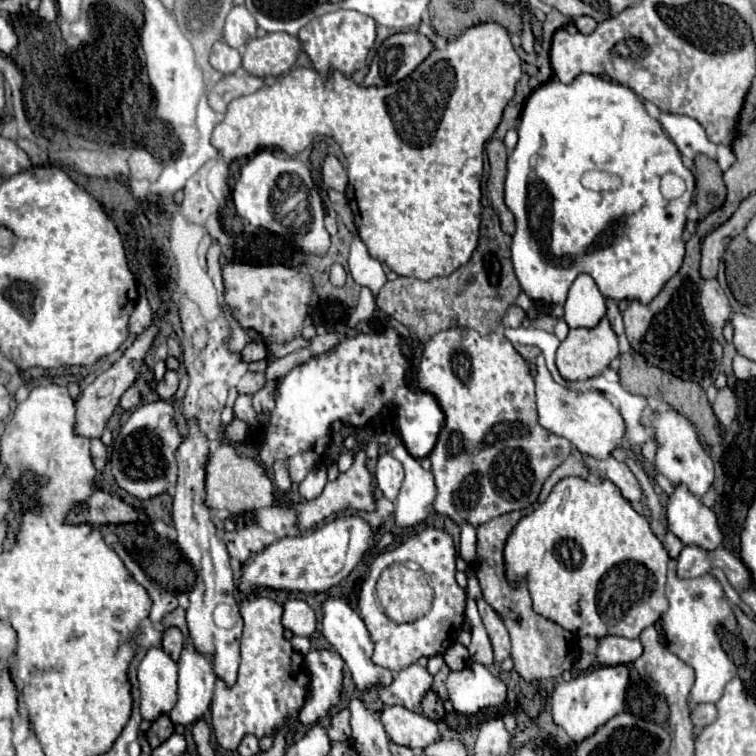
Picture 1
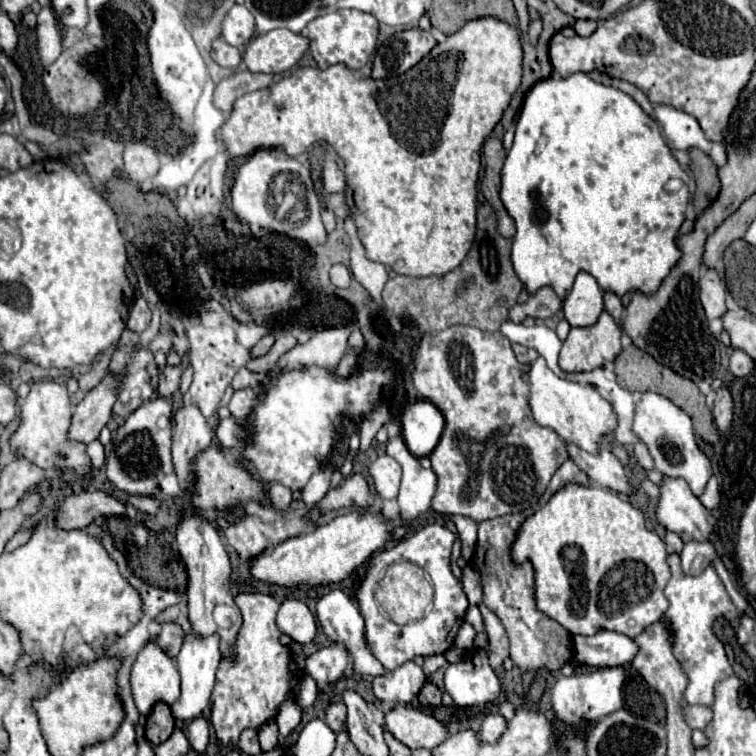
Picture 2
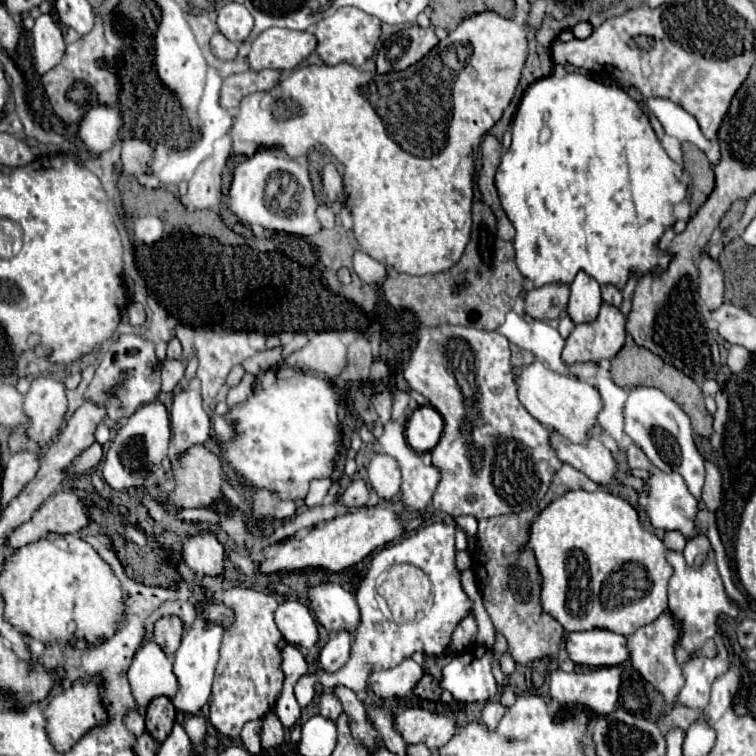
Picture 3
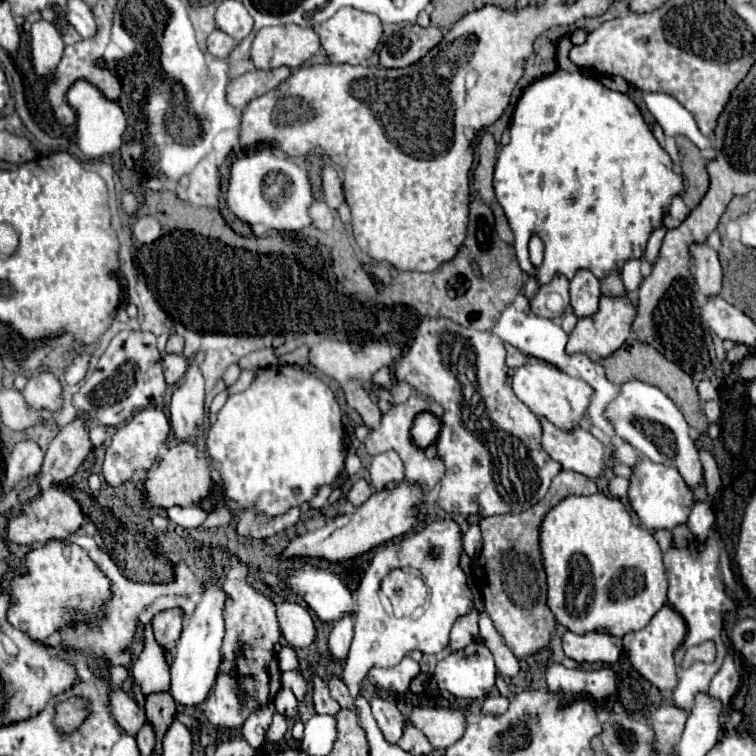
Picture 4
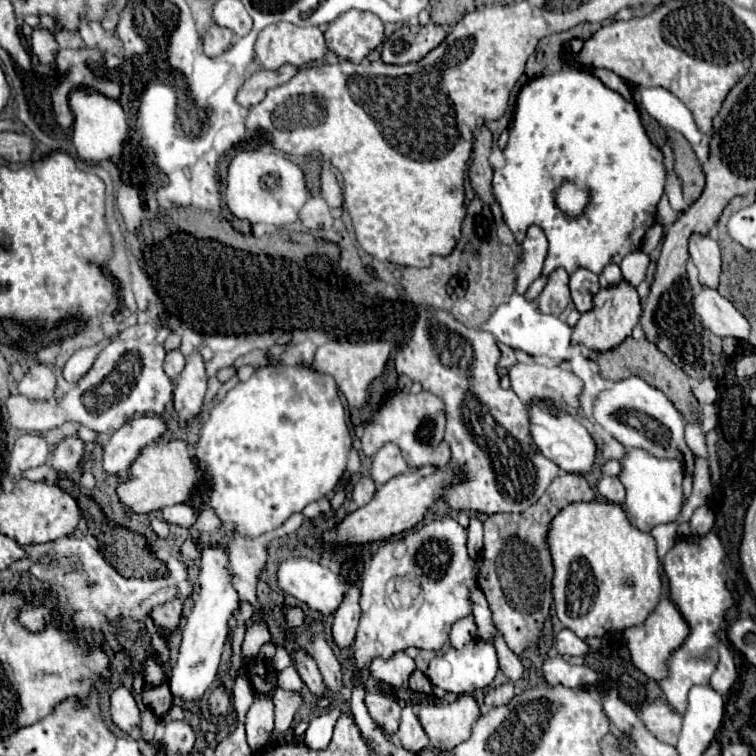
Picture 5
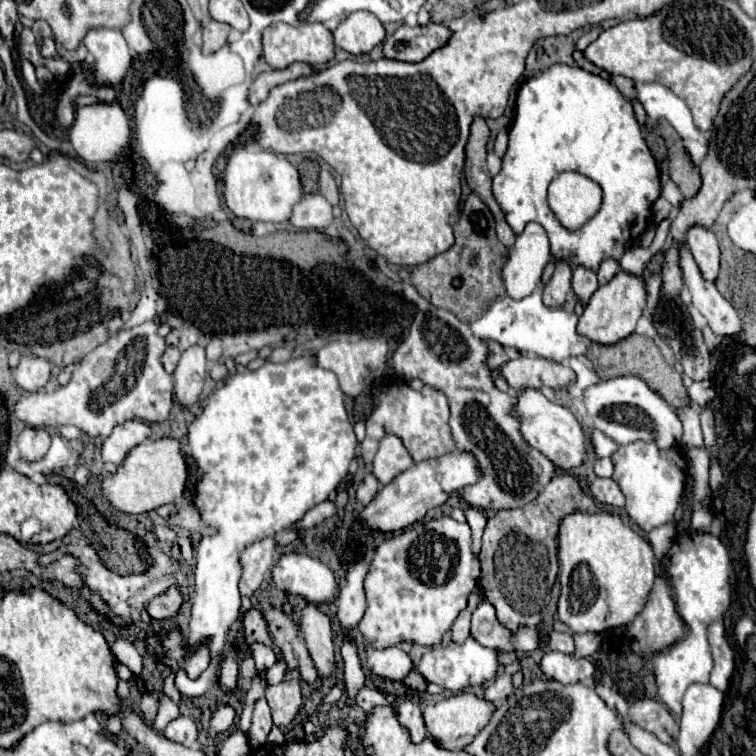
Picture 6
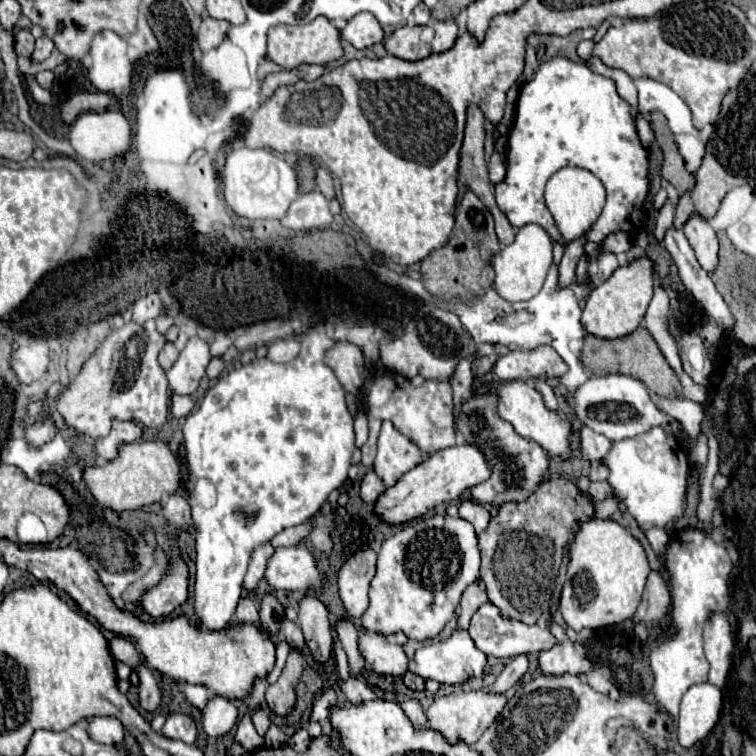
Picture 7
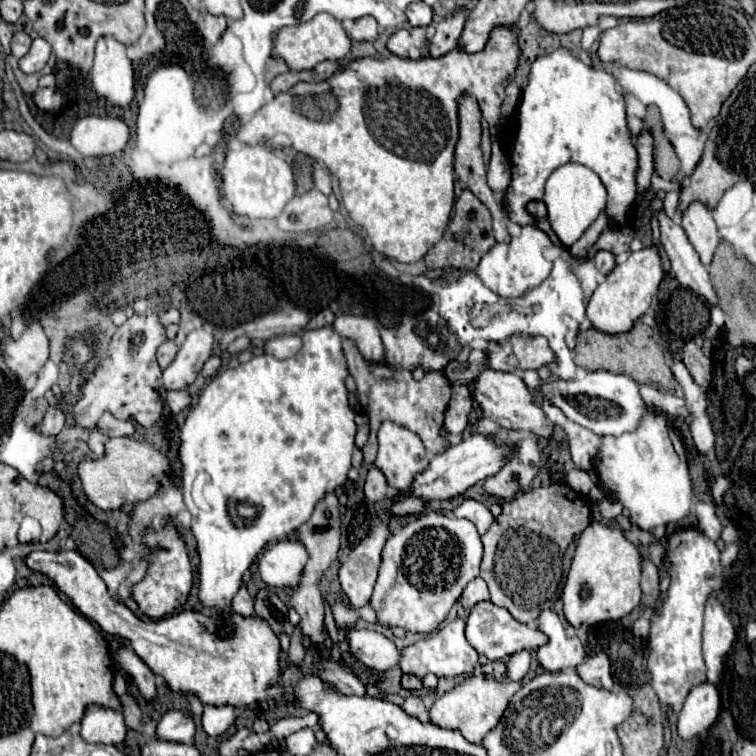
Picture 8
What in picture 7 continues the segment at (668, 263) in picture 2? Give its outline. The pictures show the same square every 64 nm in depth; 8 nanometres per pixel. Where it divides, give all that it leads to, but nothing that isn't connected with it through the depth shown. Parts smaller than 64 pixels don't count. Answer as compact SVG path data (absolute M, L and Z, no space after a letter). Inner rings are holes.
M558 56L558 58L544 62L536 70L534 78L530 82L526 82L518 94L516 124L508 138L506 176L502 182L498 182L494 186L496 202L512 226L520 228L520 226L534 222L534 224L540 224L548 232L548 236L554 244L562 244L562 246L568 244L564 240L564 236L560 236L560 230L556 228L556 222L544 202L546 182L550 180L552 174L556 174L560 168L566 168L566 166L578 166L578 168L592 172L606 188L606 206L604 206L602 214L598 216L598 220L584 232L584 236L586 236L584 254L590 260L600 256L600 252L604 250L602 240L608 234L614 234L618 230L622 230L626 234L634 234L636 230L640 230L642 208L644 208L644 202L650 192L650 162L648 162L648 152L638 138L636 124L630 114L630 104L618 96L616 86L610 78L592 72L582 62L570 62L570 60Z

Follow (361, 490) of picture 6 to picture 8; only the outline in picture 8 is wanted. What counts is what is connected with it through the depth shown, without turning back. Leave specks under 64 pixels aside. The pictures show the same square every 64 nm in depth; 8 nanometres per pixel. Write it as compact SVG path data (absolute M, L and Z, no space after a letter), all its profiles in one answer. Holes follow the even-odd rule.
M370 468L366 482L364 482L366 500L368 502L380 502L386 498L386 490L388 490L388 484L386 484L384 474L378 468Z

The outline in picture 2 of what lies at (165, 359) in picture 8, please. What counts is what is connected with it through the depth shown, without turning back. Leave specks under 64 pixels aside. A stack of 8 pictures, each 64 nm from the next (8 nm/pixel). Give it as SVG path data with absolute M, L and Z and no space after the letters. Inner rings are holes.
M166 366L164 372L160 374L160 384L158 384L158 392L164 398L170 398L180 386L180 368L176 366Z

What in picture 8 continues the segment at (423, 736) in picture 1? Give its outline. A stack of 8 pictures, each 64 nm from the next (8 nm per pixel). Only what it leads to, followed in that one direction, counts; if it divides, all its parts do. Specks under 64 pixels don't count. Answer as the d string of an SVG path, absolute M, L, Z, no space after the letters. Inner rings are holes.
M472 676L464 680L460 686L456 686L452 692L446 692L440 698L436 698L436 702L430 708L430 722L440 728L458 730L468 742L478 744L484 738L484 734L498 724L510 698L516 694L518 688L520 688L520 682Z

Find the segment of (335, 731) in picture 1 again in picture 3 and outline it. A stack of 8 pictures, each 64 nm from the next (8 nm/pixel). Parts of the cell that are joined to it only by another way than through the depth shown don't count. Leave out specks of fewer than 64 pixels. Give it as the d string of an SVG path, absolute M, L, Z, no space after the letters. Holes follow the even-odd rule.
M322 694L320 696L320 714L328 720L338 720L340 712L344 712L340 700L336 700L334 694Z

